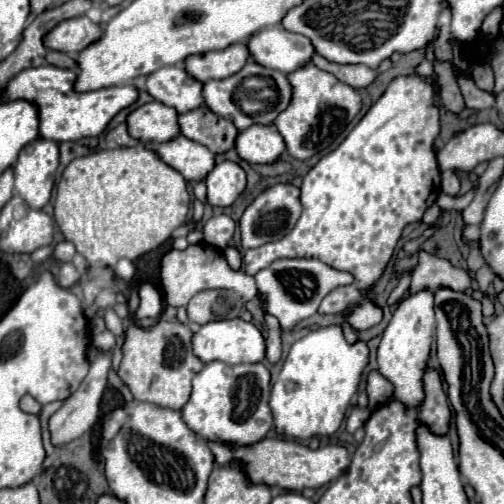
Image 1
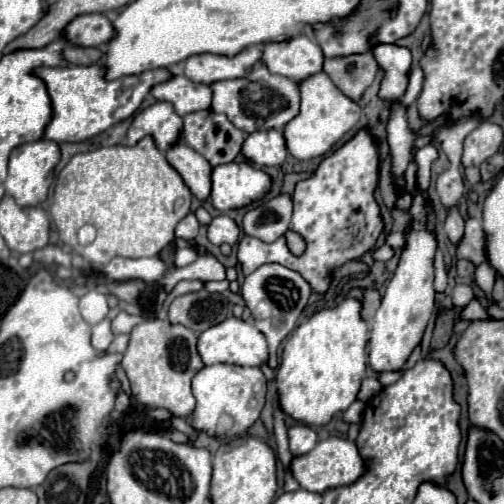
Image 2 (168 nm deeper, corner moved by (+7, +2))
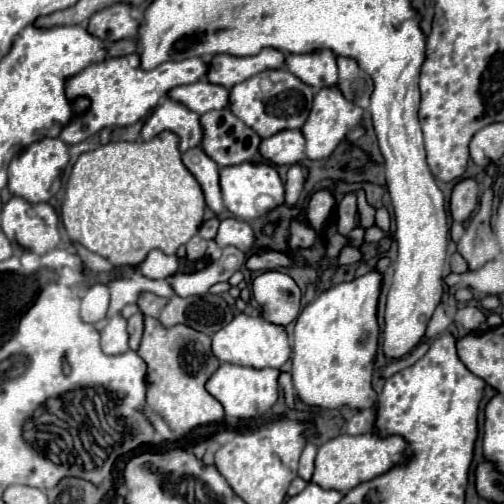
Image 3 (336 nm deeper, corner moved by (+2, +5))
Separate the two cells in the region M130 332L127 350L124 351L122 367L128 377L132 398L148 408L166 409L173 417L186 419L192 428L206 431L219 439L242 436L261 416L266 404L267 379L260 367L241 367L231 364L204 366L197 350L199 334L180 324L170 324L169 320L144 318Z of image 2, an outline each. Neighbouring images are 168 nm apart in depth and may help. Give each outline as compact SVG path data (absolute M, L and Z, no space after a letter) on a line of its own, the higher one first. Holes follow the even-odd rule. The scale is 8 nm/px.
M144 318L130 332L127 350L124 351L122 367L128 377L132 398L148 408L166 409L173 417L188 419L196 407L195 396L192 393L193 376L204 367L200 353L197 350L199 334L180 324L170 324L169 320Z
M213 364L200 369L192 380L192 393L195 396L196 407L191 417L186 420L192 428L206 431L209 435L219 439L232 439L242 436L254 425L261 416L261 410L266 404L267 382L265 374L260 367L241 367L231 364Z

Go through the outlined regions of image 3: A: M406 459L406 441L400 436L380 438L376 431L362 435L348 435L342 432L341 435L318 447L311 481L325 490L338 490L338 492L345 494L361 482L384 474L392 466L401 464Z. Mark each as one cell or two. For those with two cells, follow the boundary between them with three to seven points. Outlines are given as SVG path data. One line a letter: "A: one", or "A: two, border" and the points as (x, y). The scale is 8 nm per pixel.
A: one

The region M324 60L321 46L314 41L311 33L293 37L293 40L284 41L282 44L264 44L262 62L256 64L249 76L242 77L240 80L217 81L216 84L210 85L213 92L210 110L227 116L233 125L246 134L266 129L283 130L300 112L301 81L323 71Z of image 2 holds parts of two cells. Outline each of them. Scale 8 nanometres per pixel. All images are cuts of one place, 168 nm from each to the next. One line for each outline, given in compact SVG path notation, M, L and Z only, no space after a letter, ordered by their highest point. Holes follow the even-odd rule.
M311 33L293 37L293 40L284 41L282 44L264 44L262 62L273 74L279 74L292 79L296 83L323 71L324 54L321 46L314 41Z
M263 62L256 64L247 77L217 81L210 86L213 92L210 110L227 116L233 125L246 134L266 129L283 130L300 112L300 83L271 73Z

